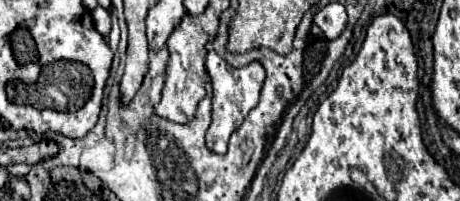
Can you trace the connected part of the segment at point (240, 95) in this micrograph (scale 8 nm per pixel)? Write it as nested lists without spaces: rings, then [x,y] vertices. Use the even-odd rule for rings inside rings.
[[[209,40],[205,44],[207,50],[207,58],[205,58],[205,66],[207,72],[211,76],[211,84],[213,88],[212,97],[212,120],[209,130],[207,130],[207,146],[217,152],[217,154],[225,154],[227,152],[227,142],[229,136],[235,128],[239,128],[239,124],[243,122],[243,118],[249,114],[251,108],[257,106],[259,102],[259,94],[261,94],[261,86],[265,80],[265,70],[263,66],[255,60],[249,66],[243,68],[235,68],[229,62],[225,62],[215,50],[213,50],[213,42]]]

